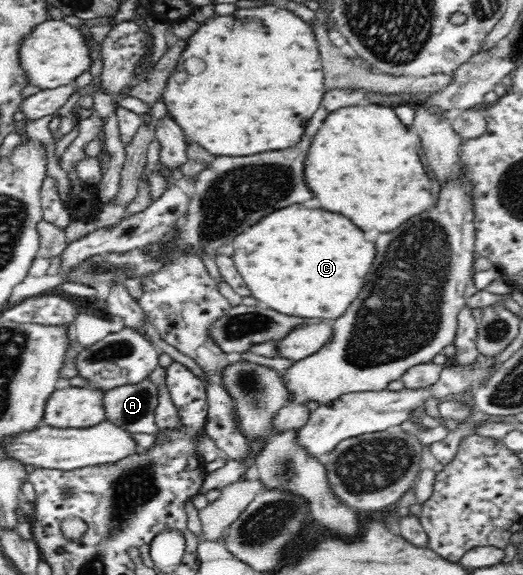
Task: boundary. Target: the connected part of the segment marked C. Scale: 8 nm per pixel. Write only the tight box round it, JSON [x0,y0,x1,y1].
[231,204,376,319]

